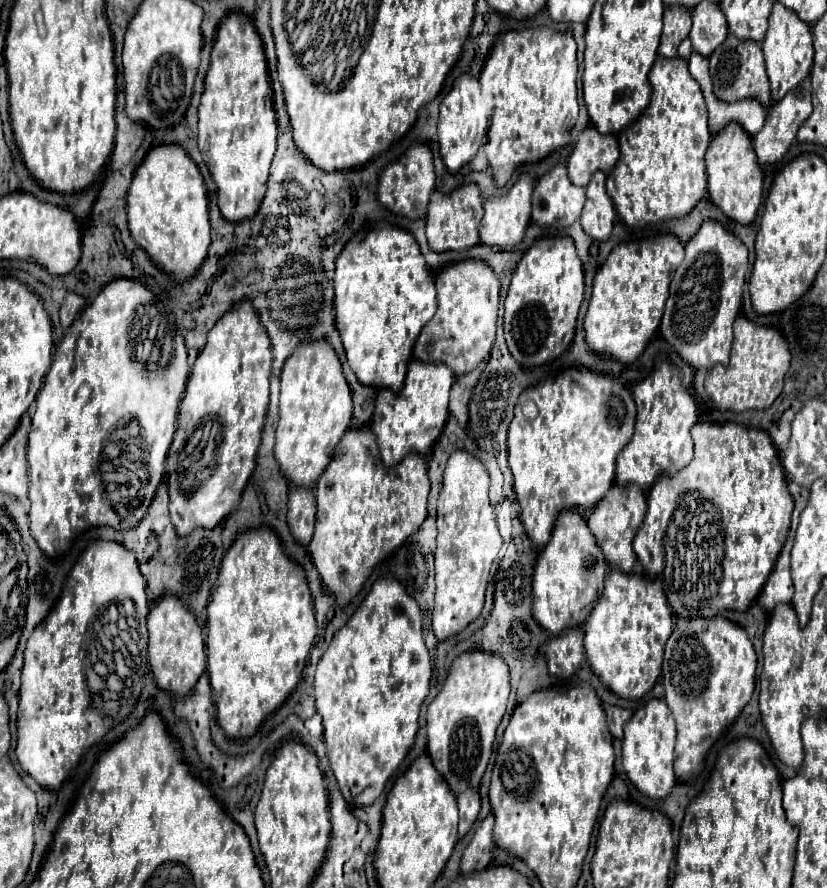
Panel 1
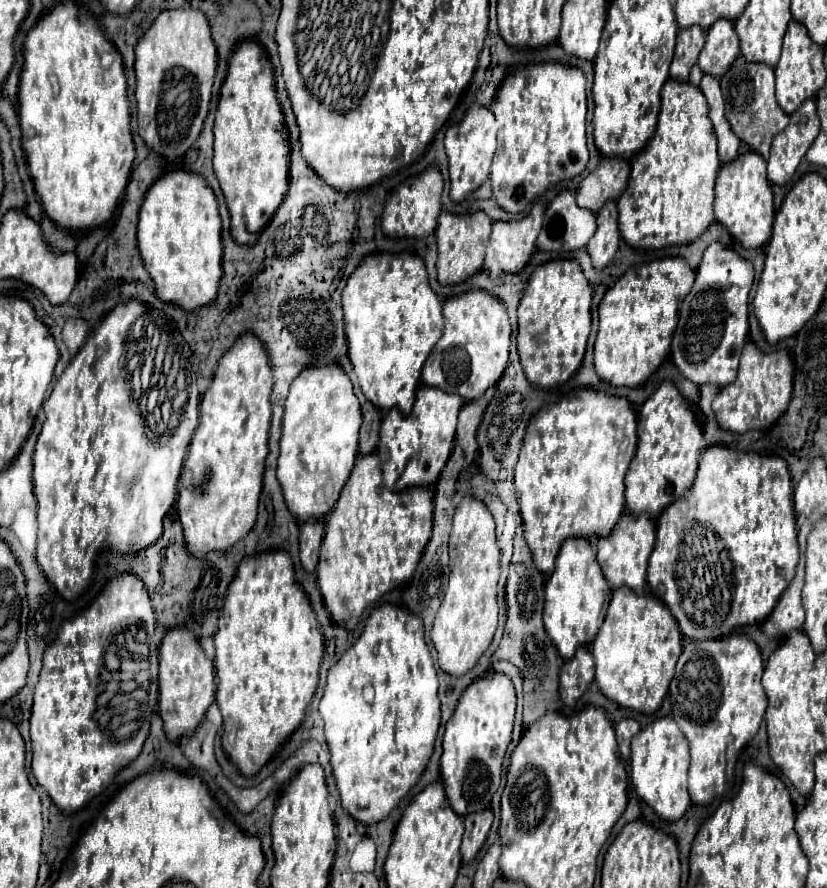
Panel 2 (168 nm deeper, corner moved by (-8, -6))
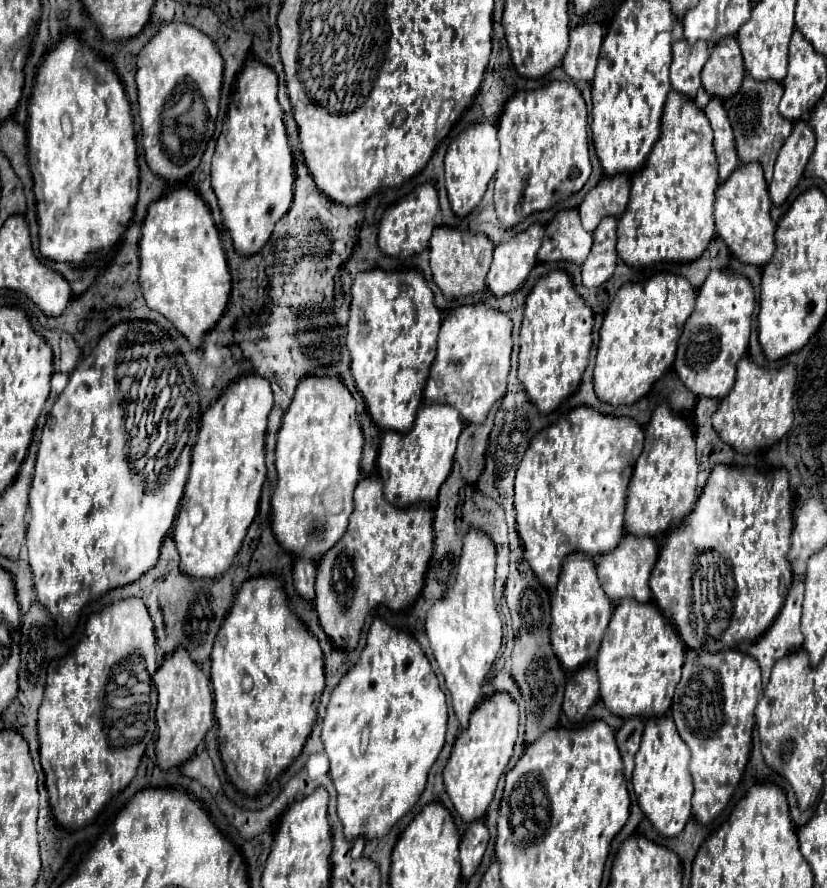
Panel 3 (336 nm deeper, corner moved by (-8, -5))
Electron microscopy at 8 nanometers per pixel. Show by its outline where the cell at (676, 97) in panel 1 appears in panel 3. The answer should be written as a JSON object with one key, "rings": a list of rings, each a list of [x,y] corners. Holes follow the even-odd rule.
{"rings":[[[670,91],[662,125],[660,125],[660,137],[654,143],[646,165],[632,175],[632,191],[630,201],[624,211],[624,215],[618,219],[618,253],[626,265],[652,265],[660,261],[676,261],[676,263],[688,263],[700,257],[704,249],[708,247],[708,241],[716,237],[714,229],[714,191],[718,187],[718,165],[716,155],[712,147],[712,127],[706,119],[706,115],[686,97],[680,97],[680,93]]]}

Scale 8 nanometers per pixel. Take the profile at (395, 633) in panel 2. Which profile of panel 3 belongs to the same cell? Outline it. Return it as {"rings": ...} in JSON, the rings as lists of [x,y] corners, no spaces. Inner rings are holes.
{"rings":[[[374,619],[364,651],[358,663],[332,691],[322,723],[324,751],[330,759],[330,779],[338,791],[338,817],[344,825],[344,837],[348,837],[348,841],[358,837],[382,839],[418,801],[426,787],[428,771],[442,751],[446,723],[446,695],[440,689],[432,665],[422,653],[418,641],[392,629],[382,619]]]}

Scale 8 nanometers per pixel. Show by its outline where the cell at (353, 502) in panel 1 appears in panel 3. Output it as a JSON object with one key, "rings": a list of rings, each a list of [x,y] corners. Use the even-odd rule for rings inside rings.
{"rings":[[[378,475],[358,483],[354,491],[354,513],[350,515],[346,535],[322,559],[316,579],[314,609],[324,633],[336,649],[356,649],[364,619],[374,607],[384,605],[398,613],[416,603],[424,587],[432,545],[432,511],[428,507],[392,507],[384,499]]]}

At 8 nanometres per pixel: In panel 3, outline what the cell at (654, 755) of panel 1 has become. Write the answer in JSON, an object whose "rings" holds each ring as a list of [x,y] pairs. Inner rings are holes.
{"rings":[[[670,717],[648,719],[644,735],[642,735],[640,751],[636,753],[632,785],[634,785],[634,793],[636,793],[640,809],[650,819],[652,827],[664,837],[680,835],[688,819],[692,817],[690,799],[694,793],[694,785],[692,785],[688,763],[690,763],[688,745],[680,741],[674,721]]]}

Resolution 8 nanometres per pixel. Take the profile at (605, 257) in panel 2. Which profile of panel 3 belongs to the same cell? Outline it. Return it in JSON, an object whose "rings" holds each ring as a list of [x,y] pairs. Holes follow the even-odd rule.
{"rings":[[[604,217],[602,223],[592,233],[594,245],[588,259],[582,265],[584,287],[600,287],[606,283],[616,267],[616,219]]]}

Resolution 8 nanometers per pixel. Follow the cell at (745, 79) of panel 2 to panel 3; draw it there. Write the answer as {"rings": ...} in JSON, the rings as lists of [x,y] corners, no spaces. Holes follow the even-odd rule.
{"rings":[[[746,75],[740,91],[726,101],[726,111],[734,129],[734,139],[736,139],[736,153],[740,157],[740,163],[752,163],[758,161],[764,169],[764,177],[770,183],[772,181],[772,169],[776,155],[780,147],[784,145],[788,133],[792,131],[792,123],[784,119],[778,113],[778,103],[782,97],[782,85],[776,81],[756,81],[750,75]]]}

